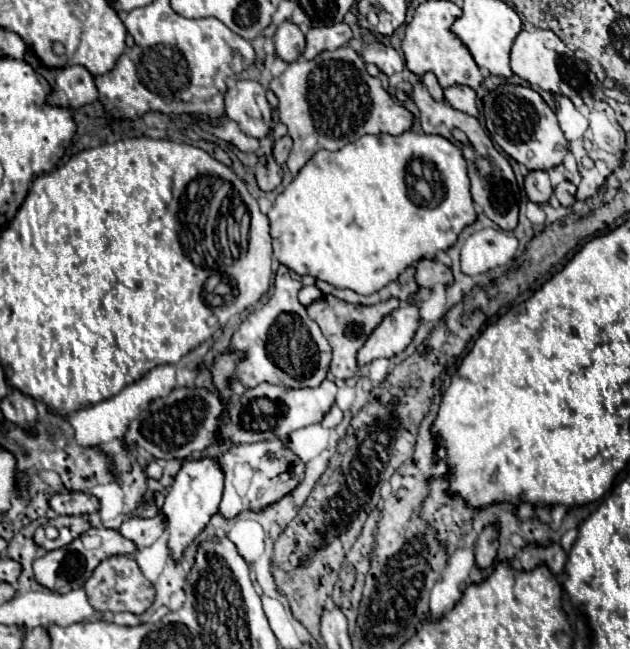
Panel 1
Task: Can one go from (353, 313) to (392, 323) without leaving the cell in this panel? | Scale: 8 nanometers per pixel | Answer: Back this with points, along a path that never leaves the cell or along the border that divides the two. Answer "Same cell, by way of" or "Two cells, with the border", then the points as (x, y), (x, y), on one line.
Two cells, with the border (360, 367), (357, 358), (359, 350), (365, 345), (369, 336), (375, 331), (375, 328), (378, 328), (381, 320), (387, 314), (399, 308), (401, 302)

